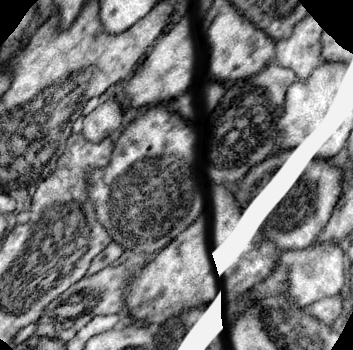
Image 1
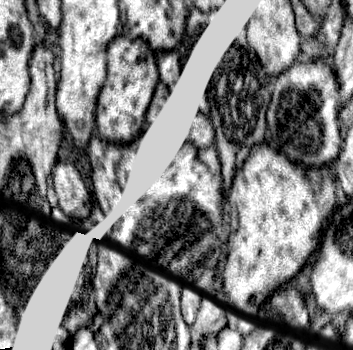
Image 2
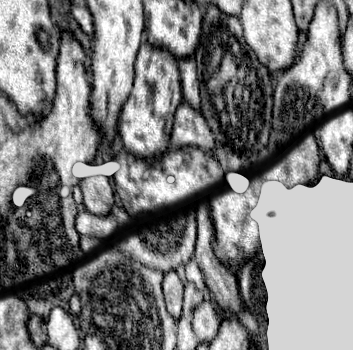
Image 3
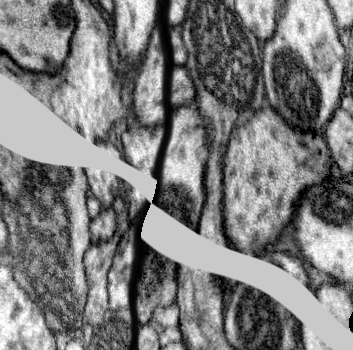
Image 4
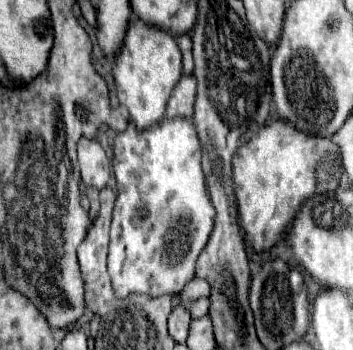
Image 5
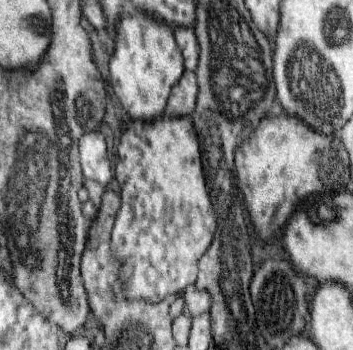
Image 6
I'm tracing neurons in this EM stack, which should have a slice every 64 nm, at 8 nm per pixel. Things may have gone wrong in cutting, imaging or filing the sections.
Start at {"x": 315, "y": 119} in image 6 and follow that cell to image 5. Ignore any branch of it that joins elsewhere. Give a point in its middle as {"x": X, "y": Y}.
{"x": 315, "y": 73}

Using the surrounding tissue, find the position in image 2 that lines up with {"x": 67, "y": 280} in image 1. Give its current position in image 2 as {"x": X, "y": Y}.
{"x": 174, "y": 333}

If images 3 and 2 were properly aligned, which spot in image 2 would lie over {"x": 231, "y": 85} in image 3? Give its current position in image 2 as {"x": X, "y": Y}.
{"x": 234, "y": 82}

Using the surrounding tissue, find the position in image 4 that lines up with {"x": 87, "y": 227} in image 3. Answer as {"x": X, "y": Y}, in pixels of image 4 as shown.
{"x": 93, "y": 227}

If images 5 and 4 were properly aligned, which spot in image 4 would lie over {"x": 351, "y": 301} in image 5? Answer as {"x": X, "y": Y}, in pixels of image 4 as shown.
{"x": 352, "y": 291}

